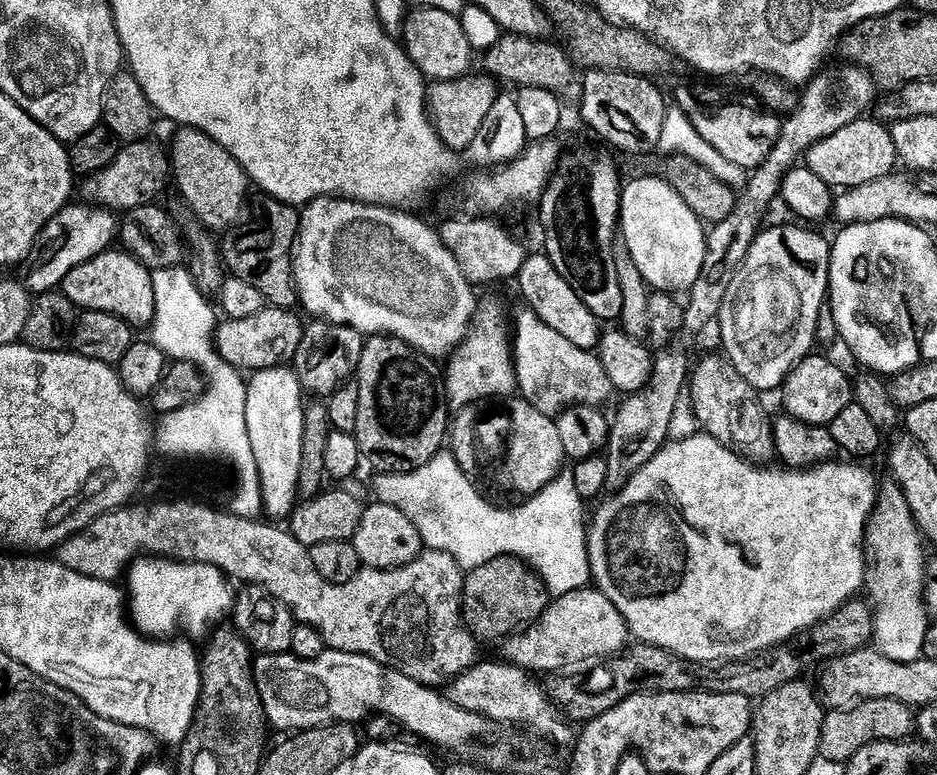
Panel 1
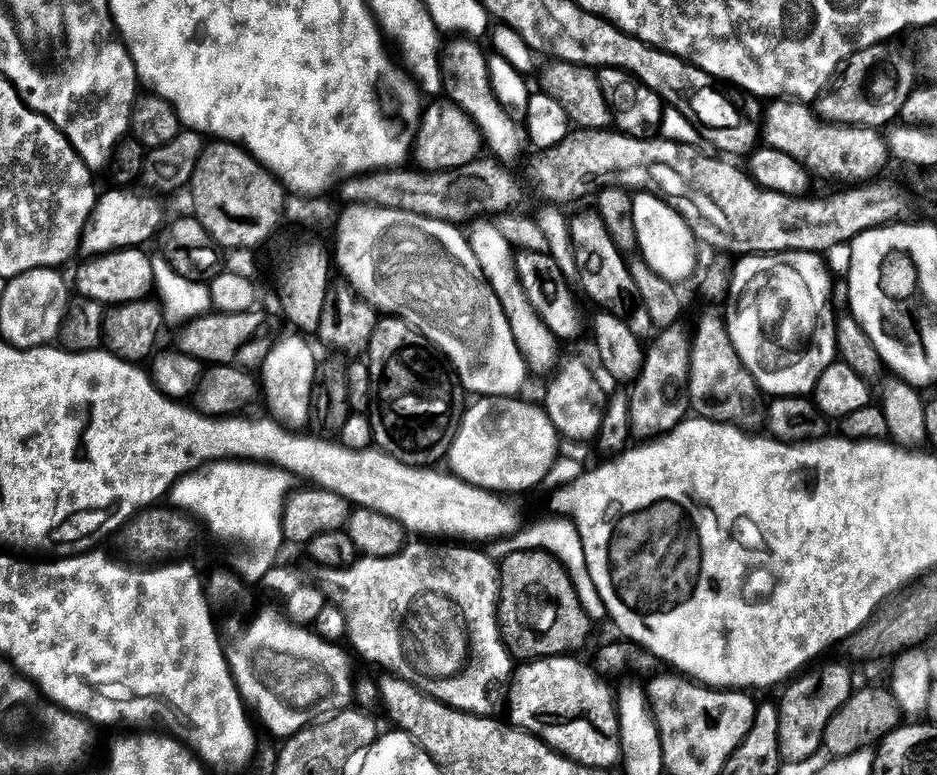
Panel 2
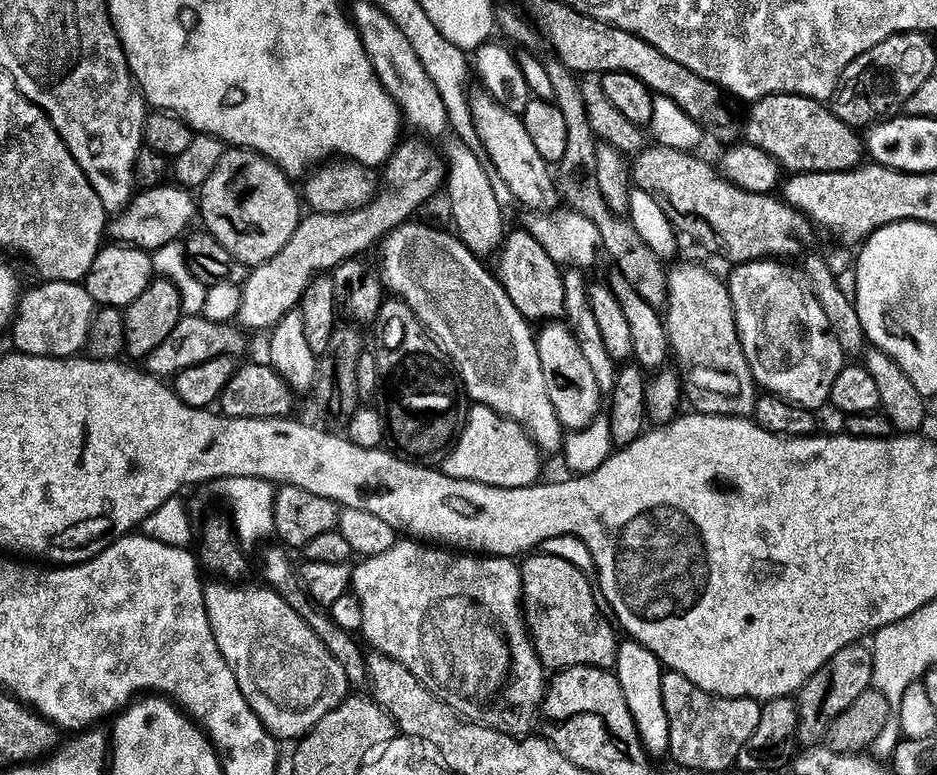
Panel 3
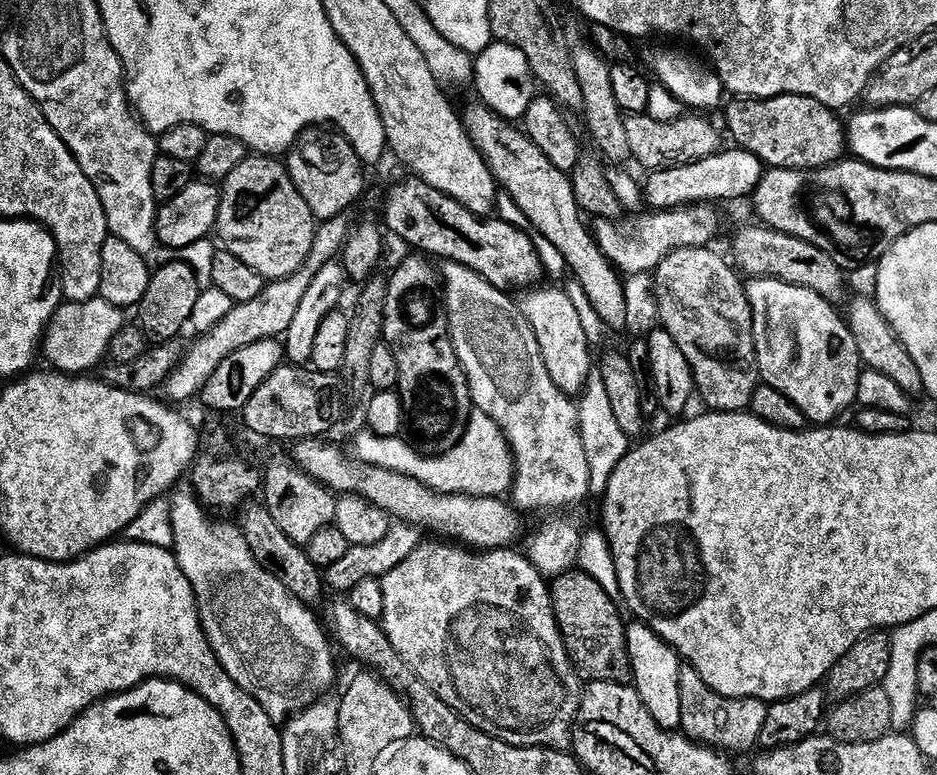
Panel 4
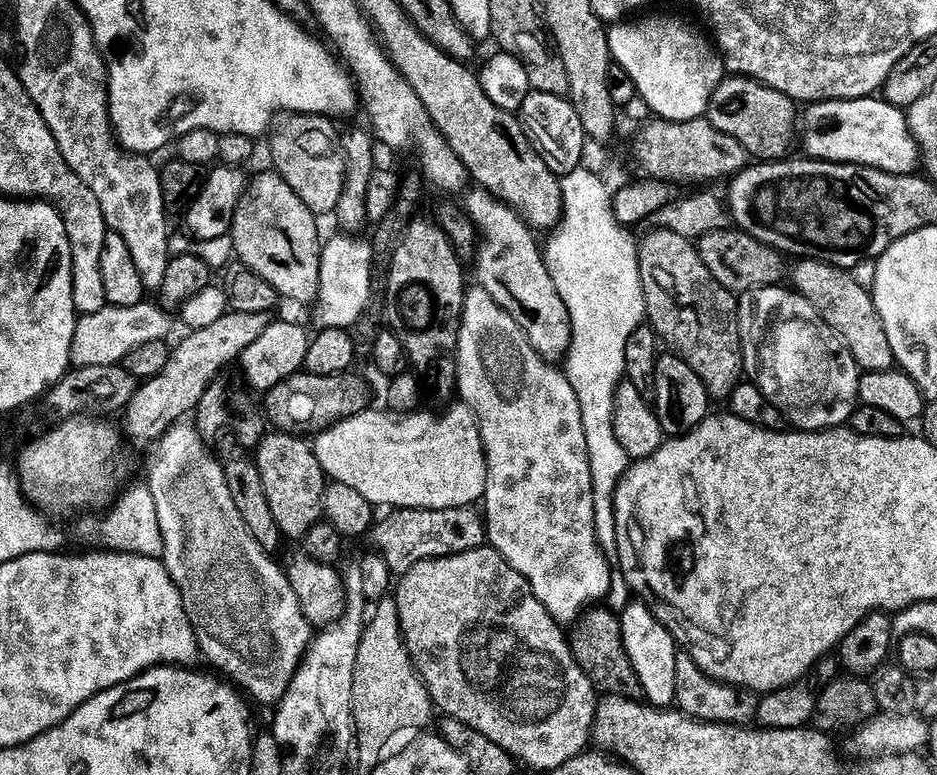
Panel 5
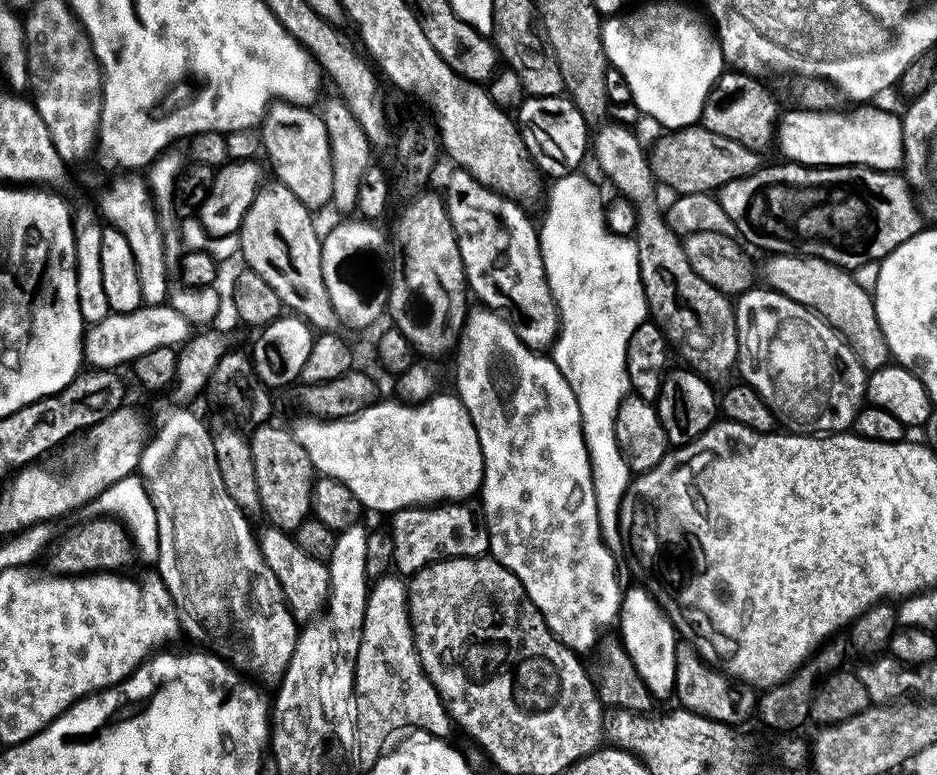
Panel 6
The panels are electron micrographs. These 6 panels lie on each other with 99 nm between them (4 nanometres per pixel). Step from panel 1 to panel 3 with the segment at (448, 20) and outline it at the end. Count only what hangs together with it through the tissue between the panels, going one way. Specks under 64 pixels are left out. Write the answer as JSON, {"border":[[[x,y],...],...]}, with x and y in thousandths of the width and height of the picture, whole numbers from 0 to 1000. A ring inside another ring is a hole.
{"border":[[[514,114],[505,115],[501,120],[501,129],[510,175],[519,191],[519,196],[523,199],[528,218],[539,231],[540,237],[544,240],[544,248],[549,250],[552,262],[555,266],[562,266],[560,270],[567,275],[590,275],[594,272],[600,263],[597,241],[591,240],[587,214],[578,204],[578,199],[571,192],[570,183],[567,182],[566,173],[561,169],[558,154],[546,143],[542,143]]]}

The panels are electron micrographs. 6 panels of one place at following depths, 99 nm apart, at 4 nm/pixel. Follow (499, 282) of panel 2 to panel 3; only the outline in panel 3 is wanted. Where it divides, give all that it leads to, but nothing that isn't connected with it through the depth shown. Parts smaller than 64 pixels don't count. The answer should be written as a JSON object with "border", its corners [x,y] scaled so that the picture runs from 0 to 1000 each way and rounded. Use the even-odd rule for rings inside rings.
{"border":[[[482,183],[476,201],[476,249],[482,262],[482,284],[487,288],[490,314],[495,315],[509,332],[521,330],[537,316],[540,303],[538,294],[539,270],[531,261],[523,230],[519,230],[519,219],[514,219],[514,209],[497,194],[490,183]],[[491,298],[491,299],[490,299]]]}

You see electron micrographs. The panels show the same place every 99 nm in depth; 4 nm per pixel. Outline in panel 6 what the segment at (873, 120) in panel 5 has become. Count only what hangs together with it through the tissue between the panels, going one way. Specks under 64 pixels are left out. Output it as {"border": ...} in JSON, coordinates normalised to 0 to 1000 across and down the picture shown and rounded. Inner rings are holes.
{"border":[[[844,142],[836,146],[829,166],[828,186],[842,210],[859,217],[923,215],[937,222],[957,223],[965,213],[964,154],[941,142],[920,142],[915,148],[900,145],[864,145]]]}

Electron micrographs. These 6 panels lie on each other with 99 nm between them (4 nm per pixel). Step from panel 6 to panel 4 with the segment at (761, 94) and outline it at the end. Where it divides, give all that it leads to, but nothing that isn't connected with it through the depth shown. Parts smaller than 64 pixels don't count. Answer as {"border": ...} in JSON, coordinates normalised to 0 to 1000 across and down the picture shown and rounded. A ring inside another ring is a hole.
{"border":[[[816,124],[814,126],[781,126],[778,128],[777,141],[773,145],[773,160],[777,164],[777,170],[782,175],[784,185],[796,192],[800,199],[805,199],[811,205],[813,213],[820,217],[875,217],[880,212],[887,212],[895,208],[902,197],[902,187],[898,181],[899,160],[892,156],[892,147],[883,134],[874,134],[869,126],[860,126],[859,124]]]}

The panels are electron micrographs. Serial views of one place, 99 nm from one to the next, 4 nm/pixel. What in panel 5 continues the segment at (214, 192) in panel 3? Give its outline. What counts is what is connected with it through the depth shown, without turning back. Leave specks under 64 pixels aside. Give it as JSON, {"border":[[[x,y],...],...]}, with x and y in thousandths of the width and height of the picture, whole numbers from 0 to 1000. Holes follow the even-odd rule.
{"border":[[[292,219],[277,222],[273,228],[268,228],[267,236],[260,244],[260,253],[252,268],[248,283],[245,308],[256,339],[261,341],[267,350],[282,361],[298,378],[305,388],[317,387],[320,392],[332,394],[342,381],[342,326],[344,308],[339,280],[309,245],[309,240]]]}

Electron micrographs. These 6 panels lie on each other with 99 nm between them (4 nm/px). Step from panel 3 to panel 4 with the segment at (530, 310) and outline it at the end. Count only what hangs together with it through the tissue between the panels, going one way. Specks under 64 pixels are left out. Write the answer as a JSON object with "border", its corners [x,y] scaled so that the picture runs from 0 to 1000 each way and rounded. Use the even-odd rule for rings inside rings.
{"border":[[[434,230],[435,232],[427,232],[424,235],[423,239],[419,240],[418,244],[414,248],[414,259],[410,263],[410,284],[409,288],[412,290],[414,288],[414,294],[416,298],[419,299],[420,303],[424,305],[427,310],[432,310],[433,314],[436,315],[440,320],[449,320],[453,326],[456,328],[458,332],[461,330],[471,330],[472,334],[478,335],[481,334],[481,339],[492,341],[493,343],[497,343],[502,348],[506,348],[512,356],[515,356],[518,361],[525,363],[526,366],[530,369],[539,369],[538,366],[543,366],[544,370],[551,372],[554,366],[559,366],[558,369],[568,369],[573,365],[572,361],[576,356],[576,330],[572,326],[572,320],[568,316],[568,310],[564,306],[565,301],[557,294],[551,294],[546,289],[541,289],[540,285],[535,284],[533,281],[513,281],[505,276],[502,271],[497,271],[495,266],[490,263],[488,258],[485,255],[480,255],[476,250],[472,250],[472,245],[463,245],[463,240],[459,240],[455,235],[450,235],[449,232],[445,232],[443,230]]]}

